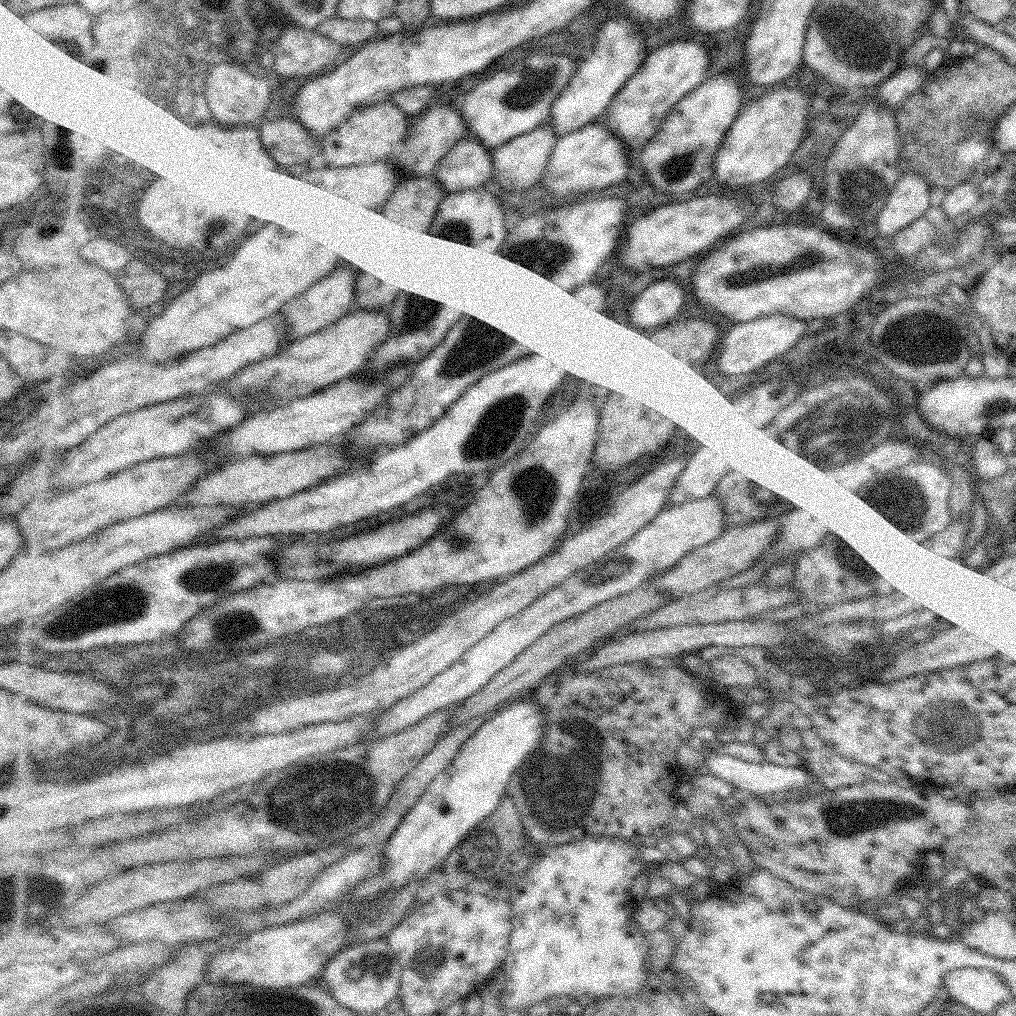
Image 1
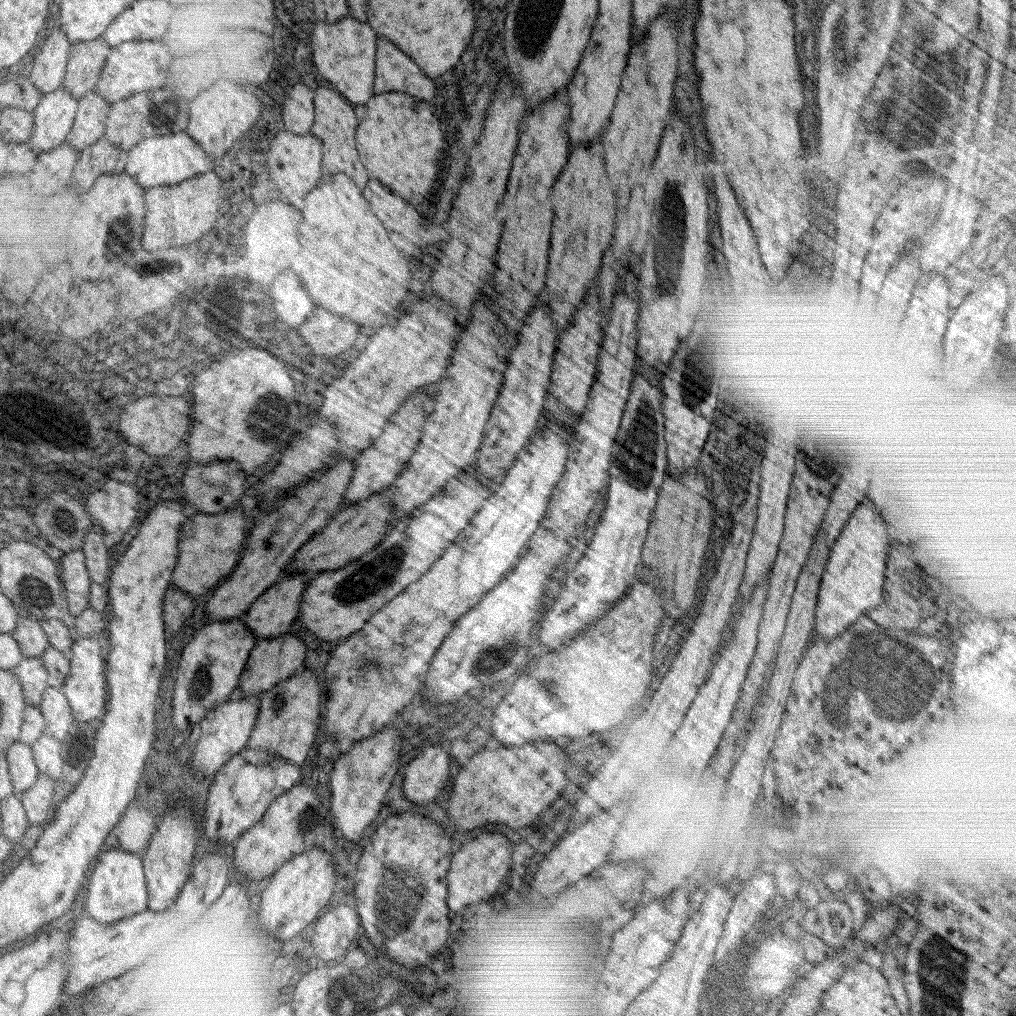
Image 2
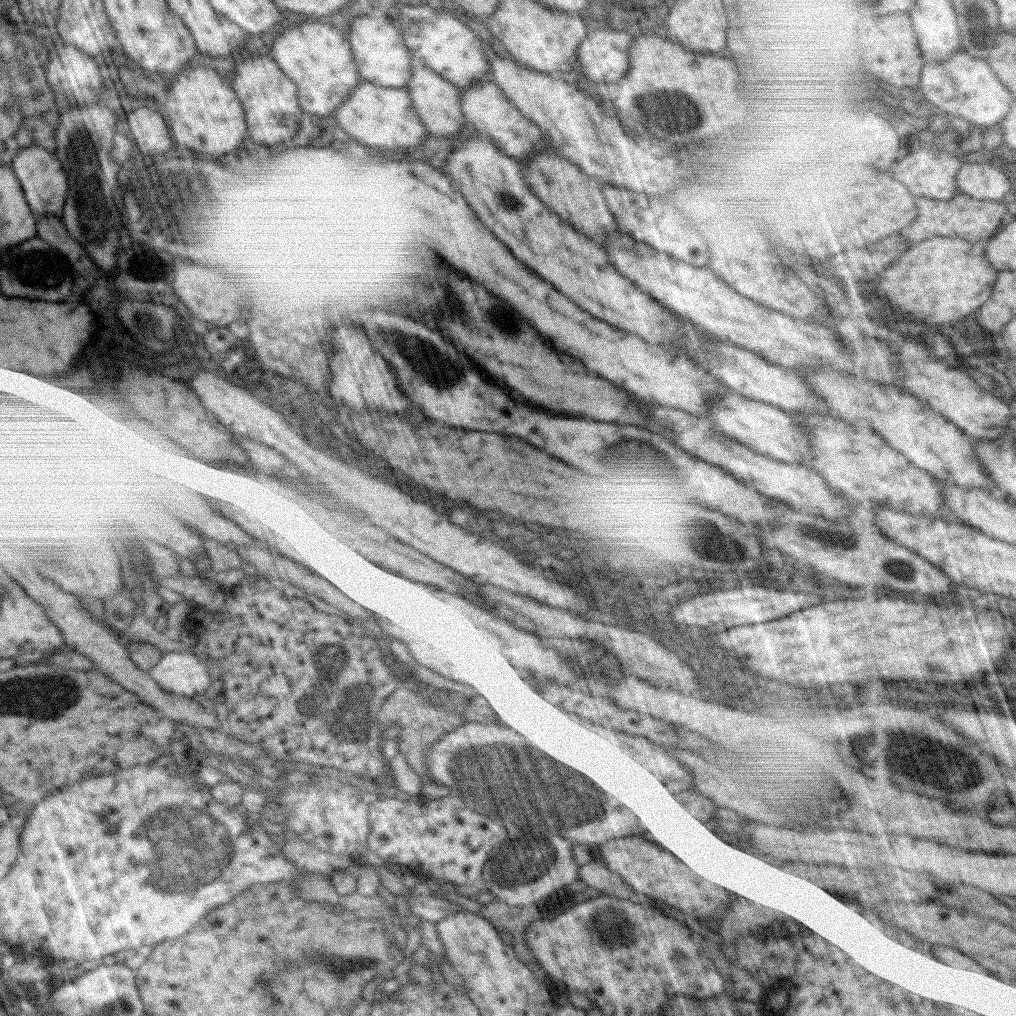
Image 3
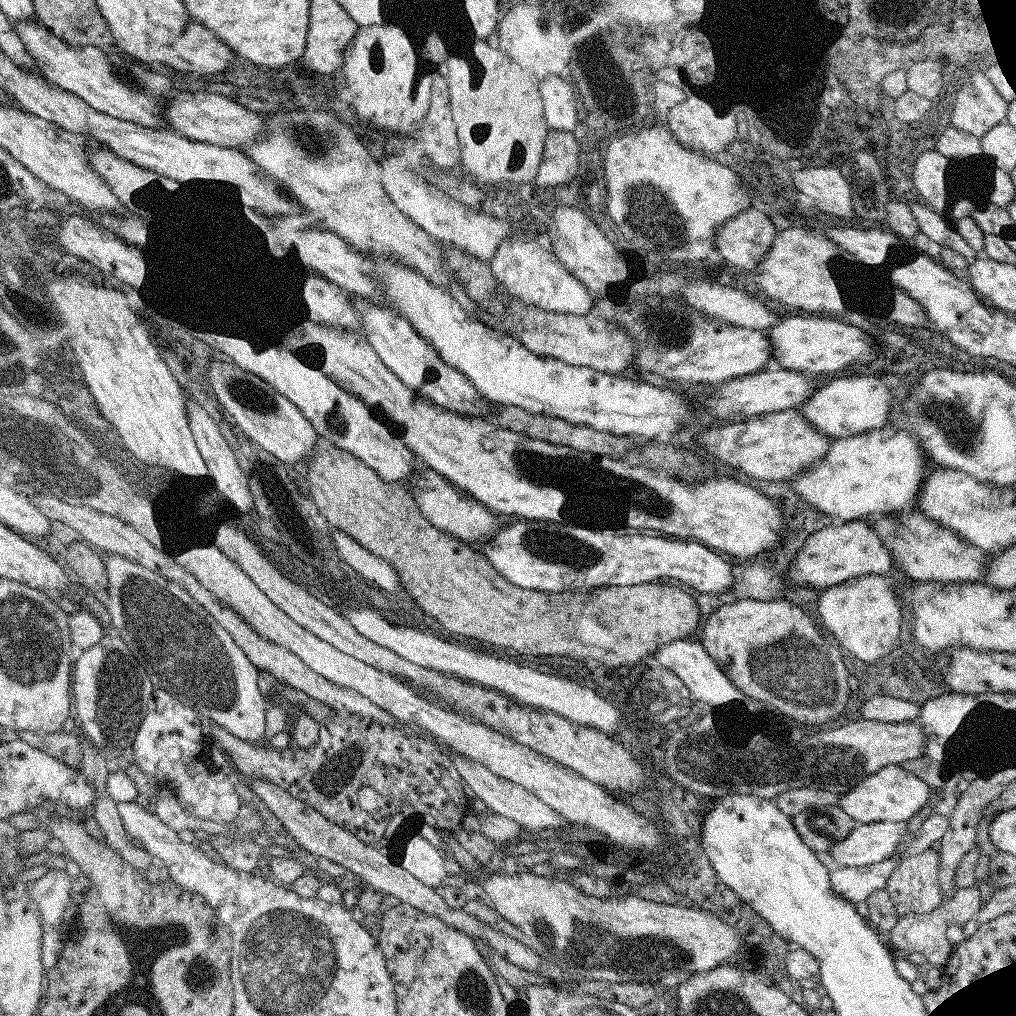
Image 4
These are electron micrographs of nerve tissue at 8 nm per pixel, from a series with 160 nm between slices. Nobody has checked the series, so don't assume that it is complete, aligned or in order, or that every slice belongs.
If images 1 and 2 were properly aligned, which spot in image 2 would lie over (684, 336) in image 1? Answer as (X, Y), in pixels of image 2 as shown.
(451, 821)

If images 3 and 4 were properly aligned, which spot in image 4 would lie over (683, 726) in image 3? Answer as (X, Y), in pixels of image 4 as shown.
(133, 511)

